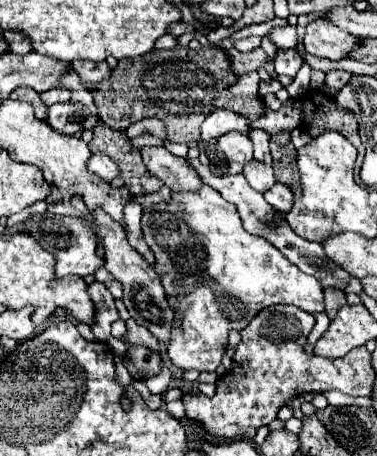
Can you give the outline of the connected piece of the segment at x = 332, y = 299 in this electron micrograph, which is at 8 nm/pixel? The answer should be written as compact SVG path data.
M325 289L325 313L329 315L329 319L335 319L337 311L345 305L345 293L343 291L333 291L333 289Z

